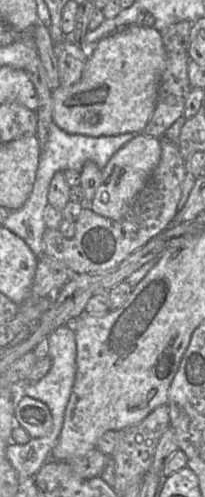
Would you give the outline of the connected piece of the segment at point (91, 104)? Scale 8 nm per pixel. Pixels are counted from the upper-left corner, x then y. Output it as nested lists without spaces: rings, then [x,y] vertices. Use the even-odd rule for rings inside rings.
[[[137,23],[117,29],[95,45],[78,82],[66,87],[60,85],[51,91],[53,121],[69,134],[92,137],[141,132],[154,113],[166,64],[167,52],[157,29]]]

